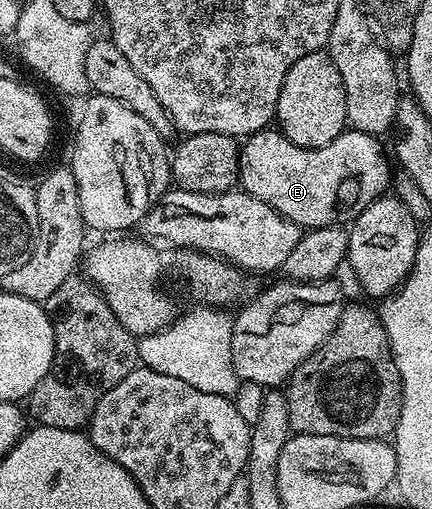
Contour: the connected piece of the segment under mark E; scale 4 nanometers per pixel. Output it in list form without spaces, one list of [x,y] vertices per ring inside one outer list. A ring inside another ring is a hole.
[[[270,127],[260,129],[250,137],[244,138],[239,149],[237,159],[237,175],[239,185],[244,192],[250,193],[255,199],[263,199],[263,203],[270,205],[279,215],[291,219],[302,230],[322,229],[324,225],[338,224],[337,217],[348,218],[363,212],[375,199],[386,196],[391,189],[391,161],[385,158],[385,149],[378,138],[371,133],[364,133],[358,129],[346,128],[327,147],[304,149],[291,139],[281,134],[280,129]]]

